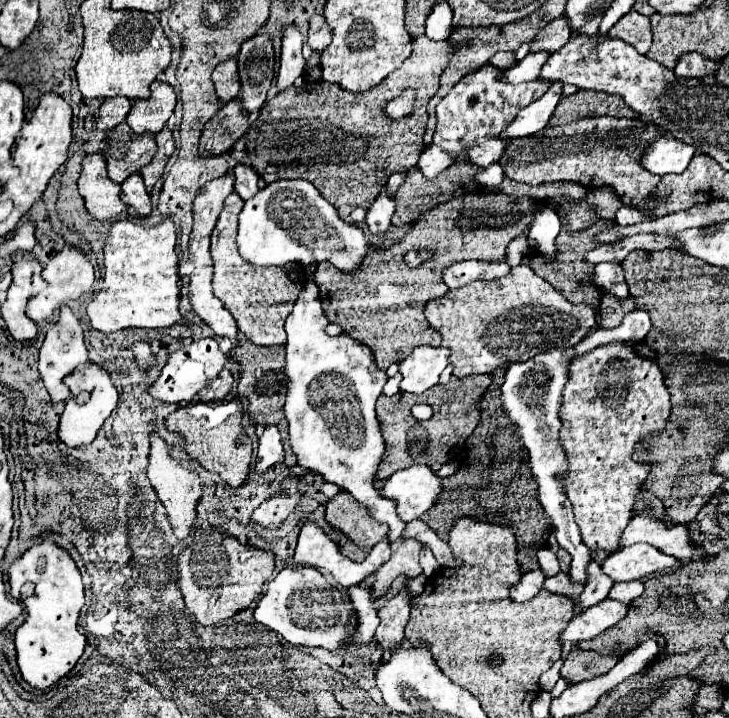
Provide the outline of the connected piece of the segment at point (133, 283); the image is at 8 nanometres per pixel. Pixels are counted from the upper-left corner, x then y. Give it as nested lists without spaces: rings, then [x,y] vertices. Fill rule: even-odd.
[[[117,220],[113,222],[107,244],[105,244],[105,272],[103,272],[103,288],[95,294],[95,298],[87,306],[87,314],[91,326],[95,330],[101,330],[105,334],[117,332],[123,328],[165,328],[173,326],[181,320],[179,314],[179,288],[169,288],[165,282],[179,280],[177,274],[177,254],[175,254],[175,226],[171,220],[165,220],[153,228],[143,228],[139,224],[133,224],[129,220]],[[157,316],[167,316],[169,322],[163,320],[163,324],[157,320]]]

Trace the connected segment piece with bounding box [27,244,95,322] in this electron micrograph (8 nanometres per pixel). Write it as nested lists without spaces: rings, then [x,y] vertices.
[[[67,244],[63,250],[59,250],[43,268],[43,280],[47,282],[47,288],[39,294],[35,294],[35,298],[29,300],[29,308],[27,312],[31,314],[31,318],[35,318],[35,322],[43,322],[43,320],[51,320],[57,310],[71,302],[77,300],[81,294],[87,294],[93,290],[93,280],[95,280],[95,268],[91,264],[91,260],[87,258],[87,254],[83,254],[77,246]]]

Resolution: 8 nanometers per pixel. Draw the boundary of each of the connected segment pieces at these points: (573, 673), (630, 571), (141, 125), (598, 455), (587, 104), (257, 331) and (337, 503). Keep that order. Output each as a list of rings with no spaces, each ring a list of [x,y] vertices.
[[[573,646],[569,656],[565,658],[565,664],[561,668],[561,676],[565,680],[569,680],[571,684],[581,682],[581,680],[589,680],[589,678],[607,674],[617,664],[617,660],[619,660],[617,654],[603,656],[599,652],[581,650],[579,646]]]
[[[633,544],[609,554],[603,560],[601,570],[609,578],[613,578],[613,582],[623,582],[623,580],[637,580],[647,576],[647,572],[661,572],[673,566],[675,558],[665,556],[661,550],[649,544]]]
[[[155,80],[151,84],[151,98],[147,100],[135,100],[131,106],[131,112],[127,116],[127,124],[137,132],[151,132],[157,134],[169,120],[169,116],[175,110],[175,90]]]
[[[605,344],[579,358],[569,366],[569,382],[563,388],[561,406],[561,442],[569,456],[567,484],[565,492],[573,504],[575,522],[579,524],[581,538],[589,550],[617,550],[621,534],[633,516],[635,496],[645,484],[651,464],[633,462],[635,444],[647,436],[657,436],[663,432],[665,422],[671,412],[669,392],[663,384],[663,374],[659,366],[651,360],[637,356],[627,344]]]
[[[579,90],[571,96],[563,96],[559,106],[555,108],[553,118],[549,120],[553,126],[573,122],[583,116],[627,116],[627,118],[637,118],[637,114],[619,98],[613,94],[605,92],[587,92]]]
[[[233,192],[219,214],[217,226],[211,234],[211,256],[215,262],[215,276],[213,276],[213,294],[223,302],[223,306],[231,312],[239,330],[259,346],[273,346],[285,344],[285,318],[289,314],[289,306],[297,300],[299,292],[305,288],[305,270],[301,264],[291,262],[281,268],[257,268],[249,266],[239,254],[235,244],[237,236],[237,216],[243,208],[243,200],[237,192]]]
[[[341,490],[325,506],[327,522],[347,534],[357,546],[373,548],[379,542],[389,542],[389,526],[377,522],[349,492]]]

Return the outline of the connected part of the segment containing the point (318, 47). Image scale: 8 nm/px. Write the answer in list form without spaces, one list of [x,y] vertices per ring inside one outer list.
[[[313,16],[309,22],[309,38],[307,44],[315,50],[315,52],[323,52],[331,42],[331,30],[325,22],[323,16]]]

